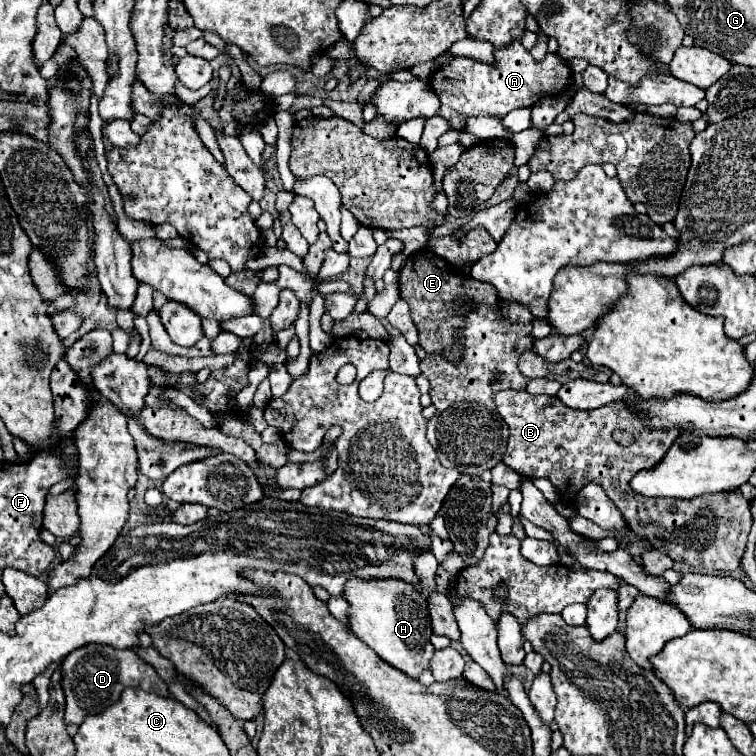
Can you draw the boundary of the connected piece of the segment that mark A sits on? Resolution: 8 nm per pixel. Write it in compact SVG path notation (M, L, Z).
M519 40L511 42L507 48L495 50L495 60L499 64L497 68L479 60L455 56L429 78L429 86L441 100L437 116L445 118L451 130L465 130L467 118L471 116L505 118L515 108L533 106L545 96L559 96L569 88L573 76L569 64L557 54L547 54L543 60L533 60L529 50L523 48Z

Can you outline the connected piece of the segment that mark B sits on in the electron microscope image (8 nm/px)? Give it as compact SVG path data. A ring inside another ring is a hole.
M501 390L493 400L497 412L509 426L509 440L503 456L503 462L509 468L523 472L527 478L547 478L565 504L573 504L583 486L595 482L603 486L623 514L627 526L651 548L705 572L731 572L739 568L753 522L749 502L743 498L741 490L691 500L651 500L629 488L629 482L637 472L653 468L667 454L681 434L679 428L647 428L647 424L639 420L639 414L635 414L633 408L627 408L625 402L611 402L587 412L567 408L557 396L537 396L529 402L525 390ZM617 428L631 432L635 438L633 444L619 446L613 442L611 432Z

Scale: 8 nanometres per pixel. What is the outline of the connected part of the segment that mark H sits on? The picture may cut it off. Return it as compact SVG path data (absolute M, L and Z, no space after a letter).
M349 580L343 598L349 602L349 628L385 662L413 678L429 668L435 648L429 642L433 628L423 592L417 592L411 584L403 584L403 580Z

